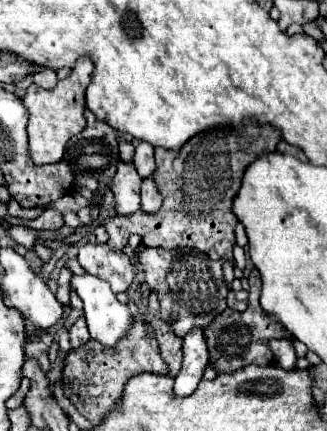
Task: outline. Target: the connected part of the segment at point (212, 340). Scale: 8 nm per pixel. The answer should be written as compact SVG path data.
M254 268L248 276L250 282L250 300L248 300L248 308L244 312L236 312L232 308L226 308L214 322L210 322L210 326L206 326L204 334L208 340L208 348L210 348L210 364L216 366L216 370L222 372L234 372L238 368L244 368L248 364L270 364L272 362L272 350L268 346L270 340L278 340L282 336L288 336L286 330L282 330L278 318L266 314L260 306L260 274Z

